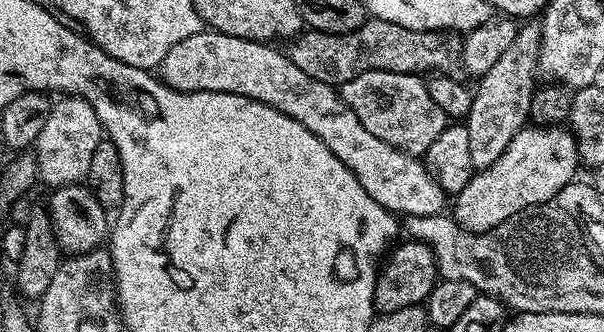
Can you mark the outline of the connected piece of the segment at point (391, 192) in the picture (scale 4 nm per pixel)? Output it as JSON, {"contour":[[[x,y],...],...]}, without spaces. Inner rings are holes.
{"contour":[[[201,31],[177,43],[177,47],[173,47],[159,64],[157,73],[164,85],[182,93],[209,91],[245,95],[297,119],[301,127],[313,131],[313,135],[317,135],[317,139],[321,139],[321,143],[325,143],[325,147],[329,147],[329,151],[345,163],[353,175],[357,175],[357,183],[361,183],[370,197],[390,213],[409,218],[444,212],[443,204],[446,201],[448,204],[448,194],[420,158],[397,151],[389,147],[389,143],[377,139],[377,135],[365,131],[361,119],[353,115],[332,86],[305,75],[286,52],[279,50],[278,53],[275,48],[271,43]]]}

